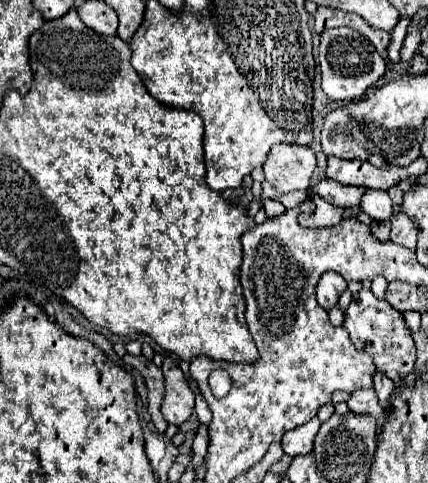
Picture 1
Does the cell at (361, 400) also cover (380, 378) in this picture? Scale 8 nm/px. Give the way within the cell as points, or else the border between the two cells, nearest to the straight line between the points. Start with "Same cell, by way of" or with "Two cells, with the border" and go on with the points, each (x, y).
Two cells, with the border (373, 388), (373, 390), (375, 390), (376, 392), (378, 401), (383, 406), (386, 406)

